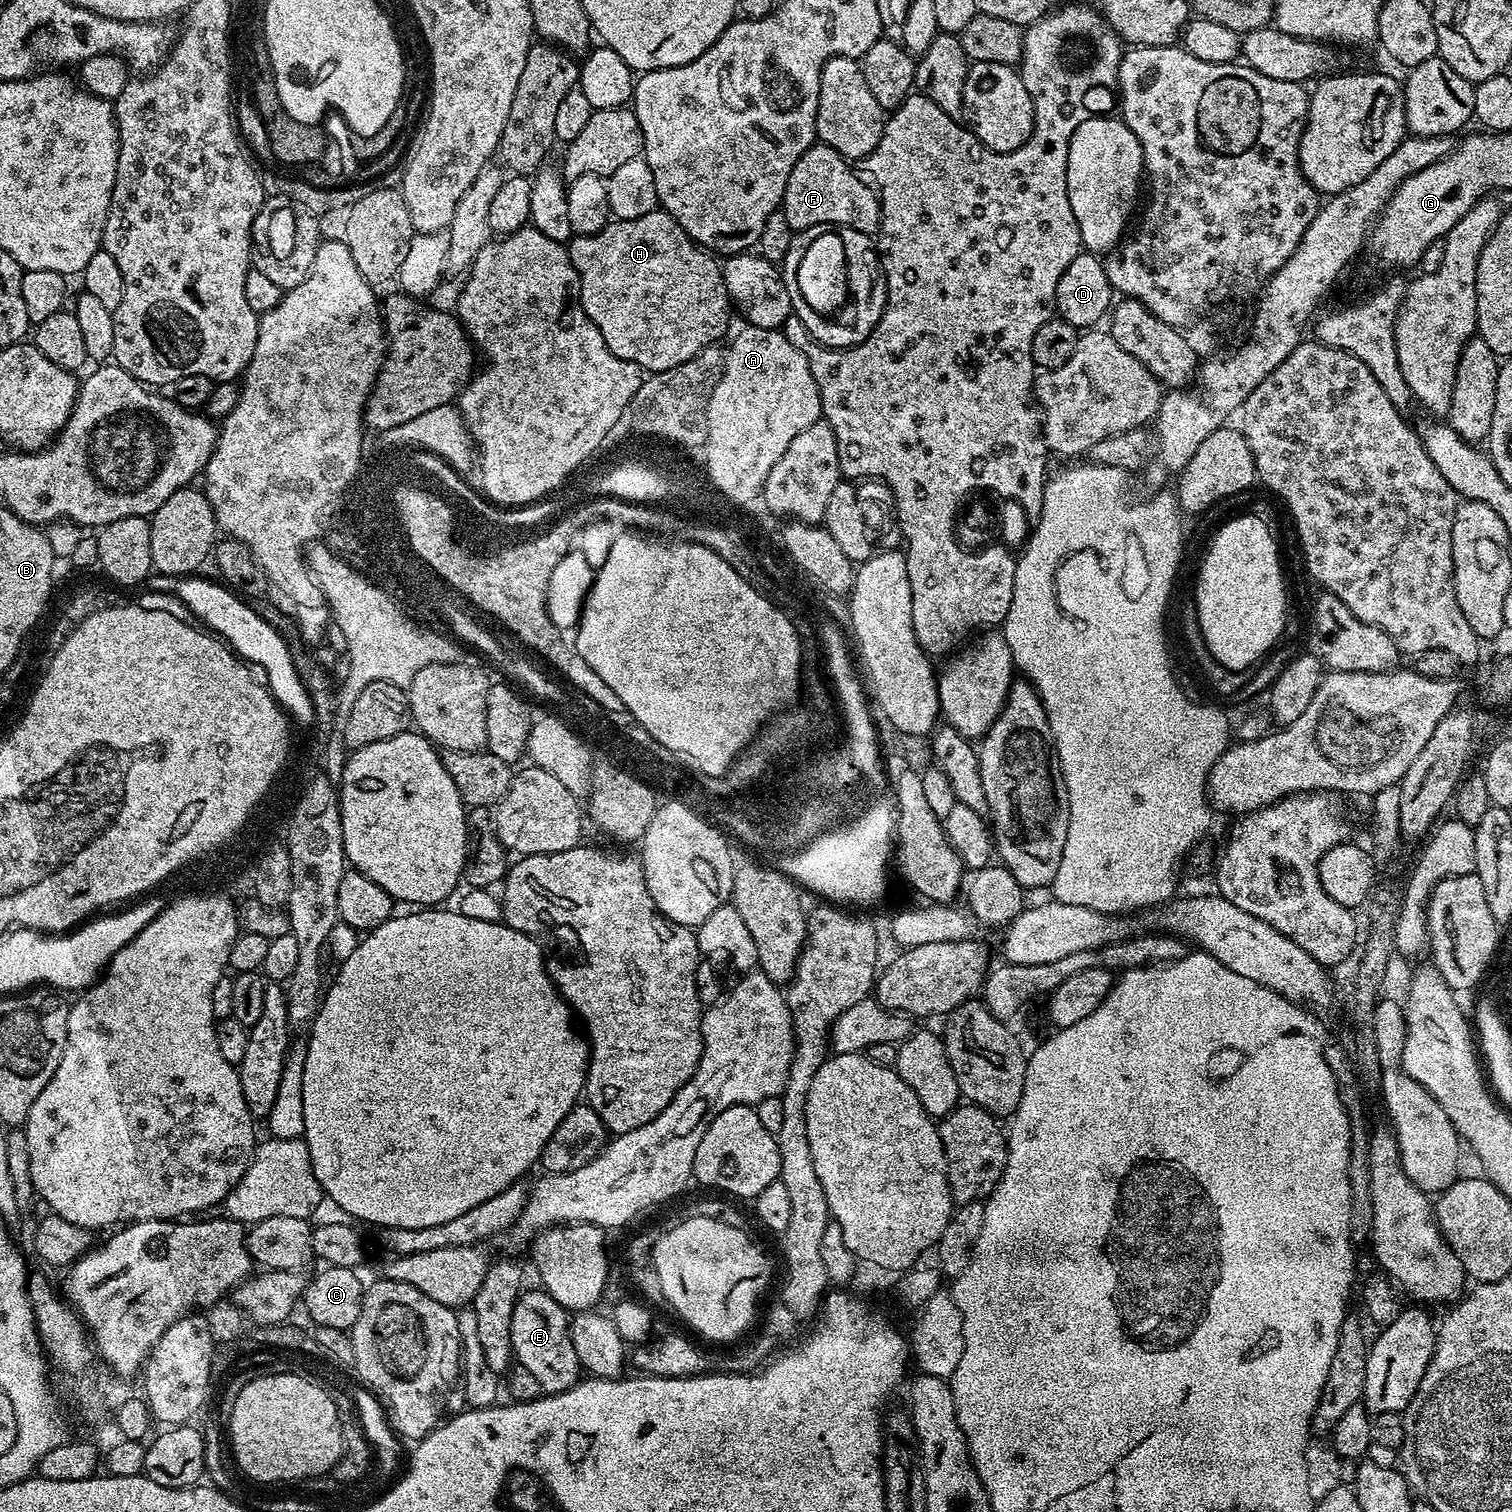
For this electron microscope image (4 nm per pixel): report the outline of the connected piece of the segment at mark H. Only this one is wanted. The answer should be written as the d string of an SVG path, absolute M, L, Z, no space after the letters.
M655 210L633 220L613 219L600 232L594 233L592 236L573 235L568 240L566 247L572 259L574 270L580 279L580 305L582 306L582 310L590 318L590 322L594 322L594 326L598 326L602 338L606 342L606 346L618 358L634 362L648 374L665 372L674 366L682 366L682 362L694 358L694 354L698 354L701 348L713 347L713 345L720 342L720 339L723 338L724 331L728 328L730 301L721 272L721 261L711 251L697 246L686 234L686 230L682 230L682 226L678 226L678 222L670 213L663 210Z

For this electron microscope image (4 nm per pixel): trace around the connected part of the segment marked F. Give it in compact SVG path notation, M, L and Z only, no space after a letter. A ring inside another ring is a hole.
M819 142L813 143L806 154L794 162L794 170L790 170L790 182L786 182L782 205L786 222L790 222L793 233L819 224L853 228L871 237L879 233L880 197L873 185L852 168L855 167L834 149Z

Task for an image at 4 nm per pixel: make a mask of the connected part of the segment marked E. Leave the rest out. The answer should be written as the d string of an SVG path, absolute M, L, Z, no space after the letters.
M524 1290L516 1300L514 1314L510 1323L510 1342L512 1343L512 1355L515 1363L534 1374L545 1393L565 1392L570 1390L581 1379L582 1369L578 1362L578 1354L574 1354L574 1342L570 1342L569 1313L561 1304L554 1302L550 1294L543 1290L529 1292Z

